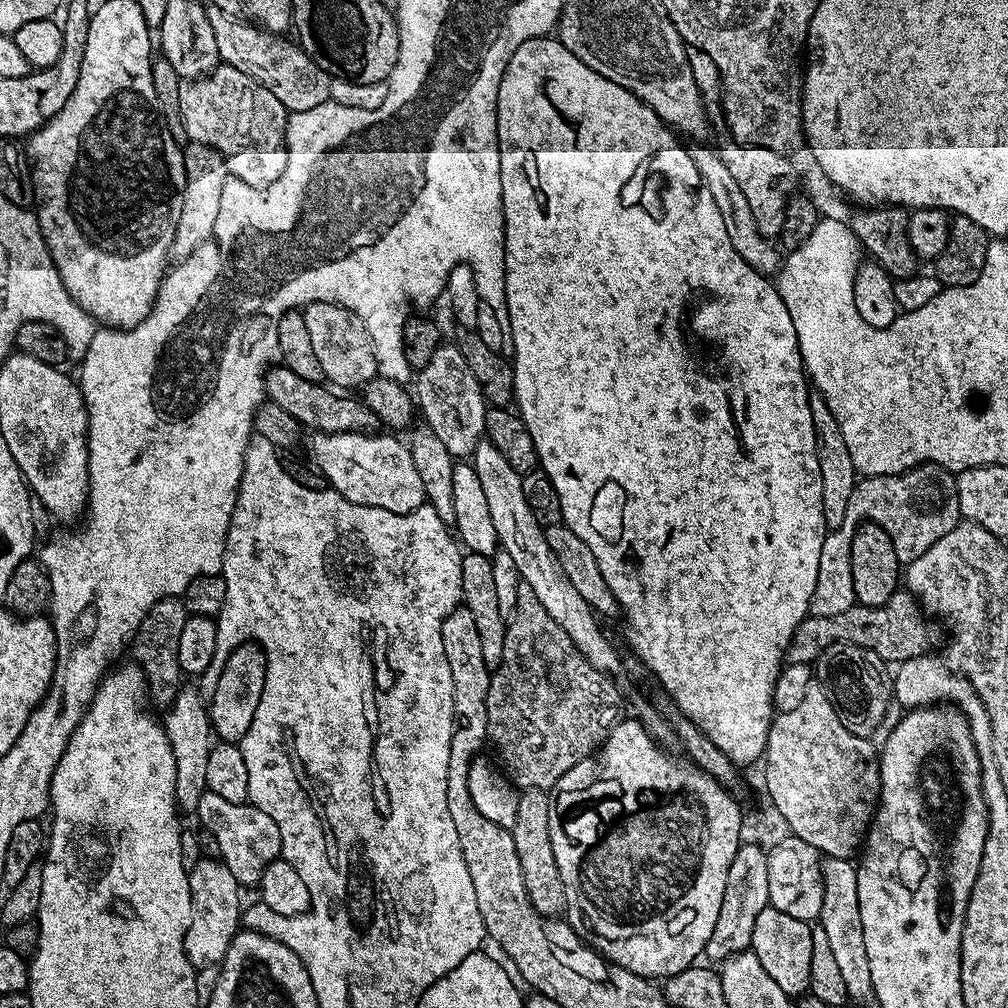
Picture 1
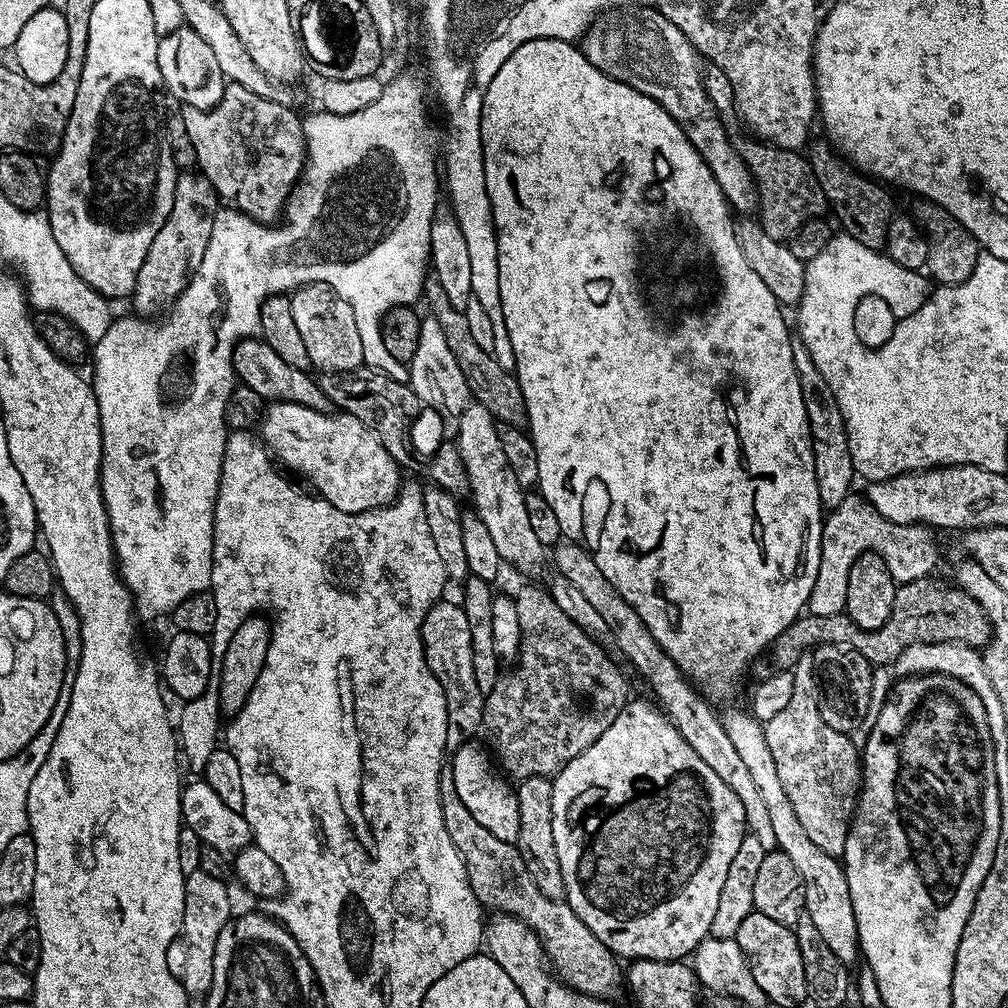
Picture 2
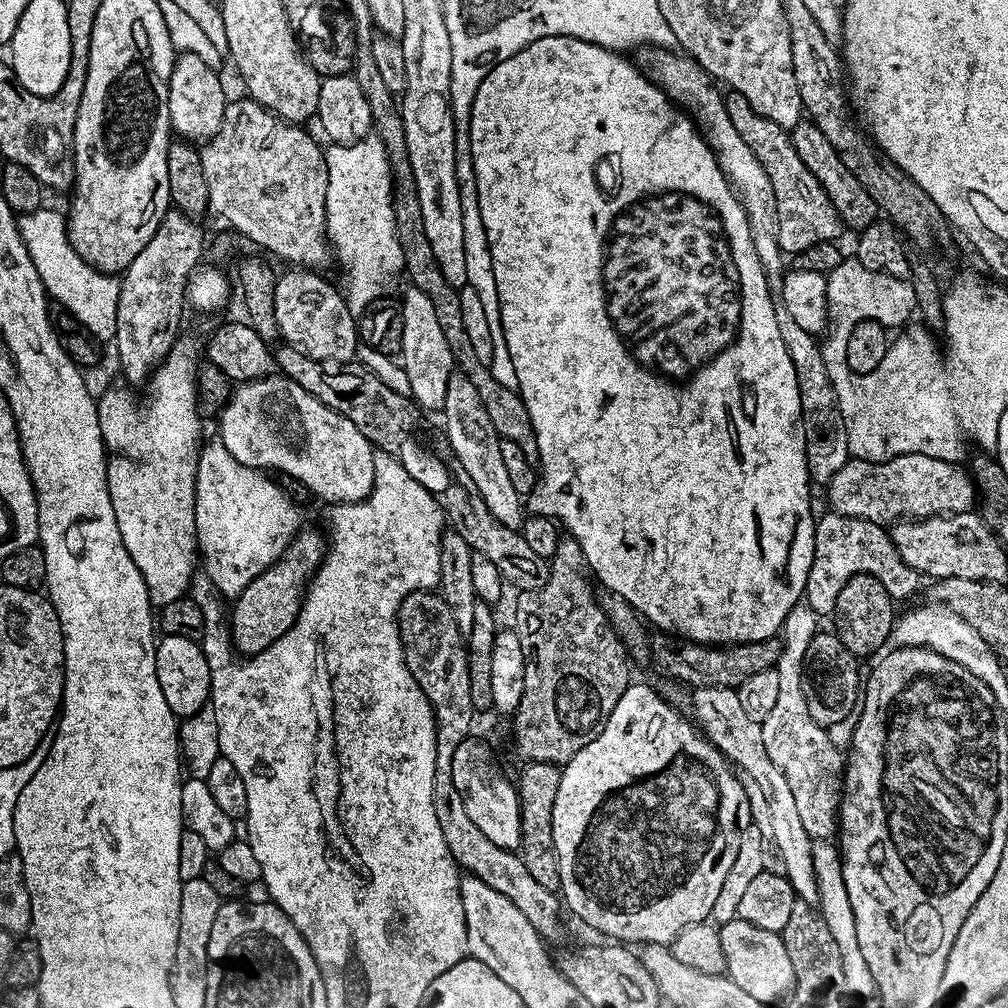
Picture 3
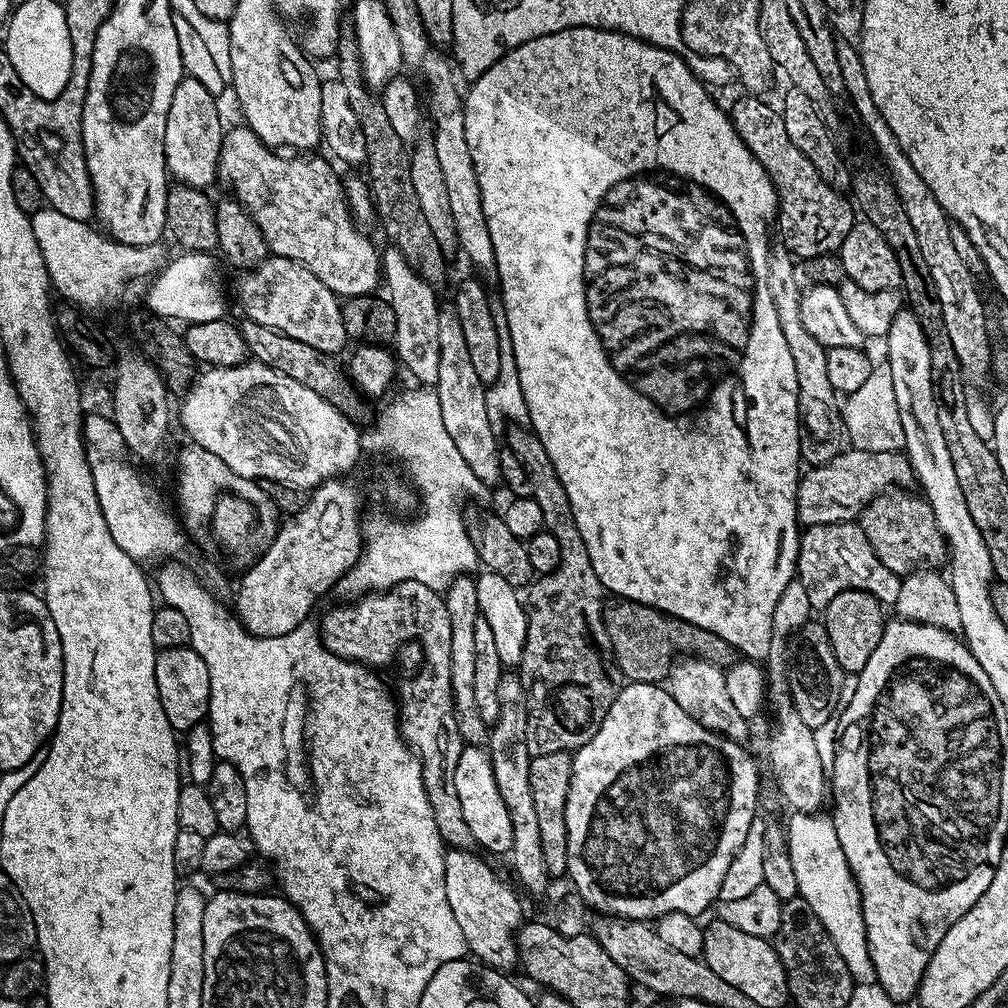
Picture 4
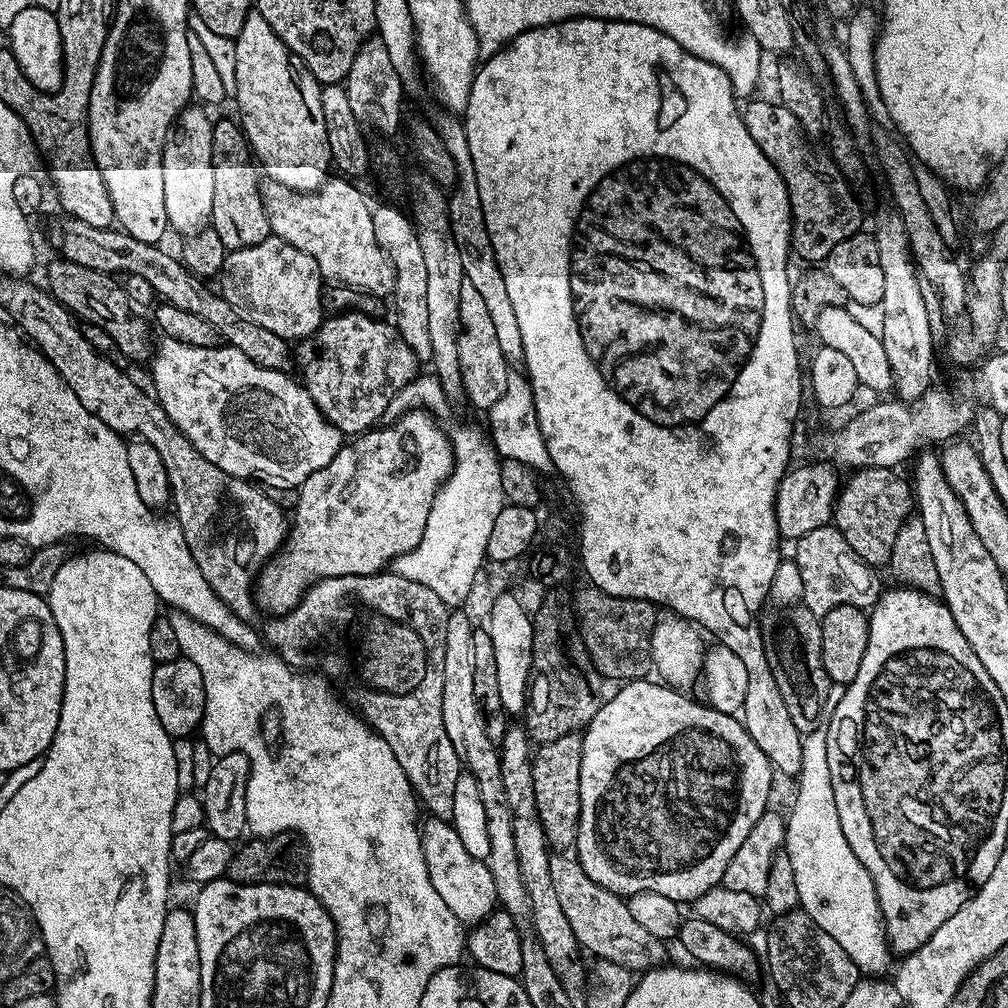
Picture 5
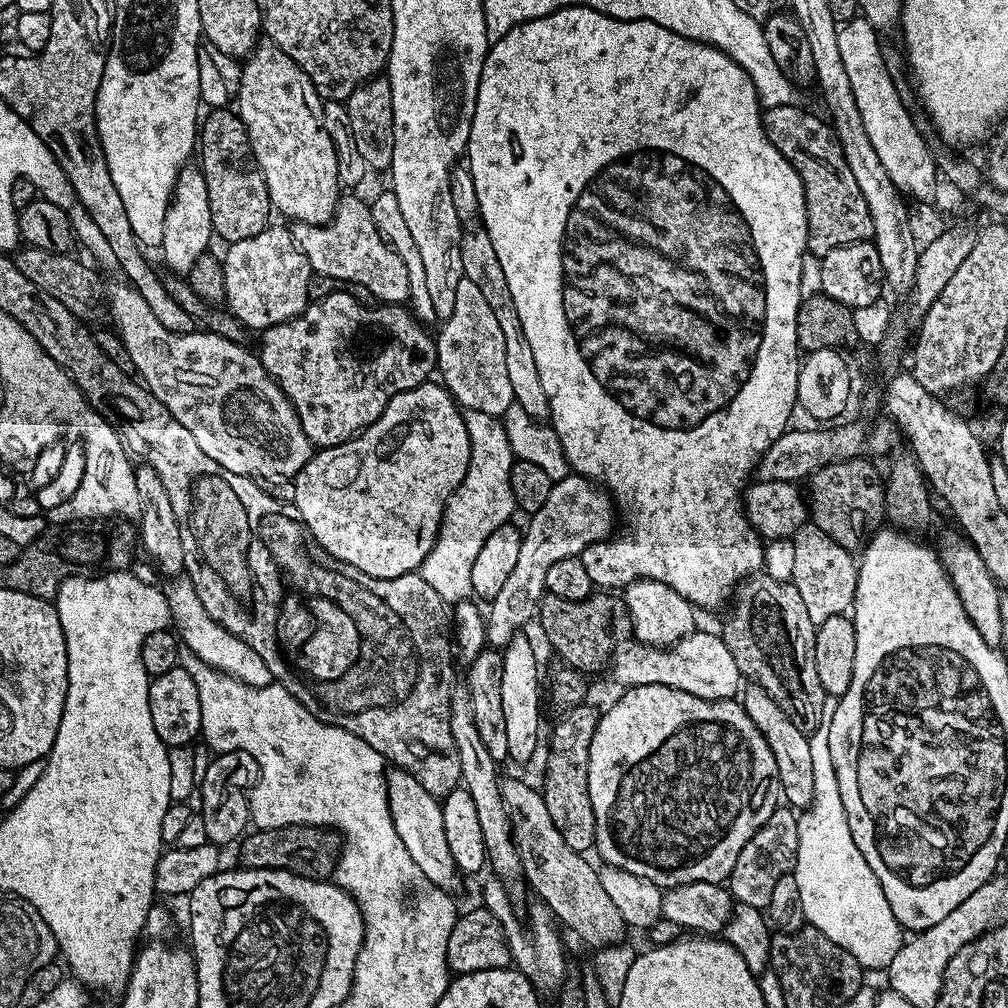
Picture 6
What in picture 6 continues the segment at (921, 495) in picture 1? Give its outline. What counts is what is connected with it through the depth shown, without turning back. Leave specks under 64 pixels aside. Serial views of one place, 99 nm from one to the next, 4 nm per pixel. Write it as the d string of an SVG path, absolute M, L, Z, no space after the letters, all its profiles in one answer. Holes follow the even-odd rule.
M805 522L791 537L791 542L794 546L794 574L790 583L796 587L798 594L802 594L802 603L806 606L806 614L810 614L810 622L818 625L826 622L826 618L845 615L852 607L852 599L856 597L857 557L849 549L838 546L830 534L822 534L822 530L811 522Z

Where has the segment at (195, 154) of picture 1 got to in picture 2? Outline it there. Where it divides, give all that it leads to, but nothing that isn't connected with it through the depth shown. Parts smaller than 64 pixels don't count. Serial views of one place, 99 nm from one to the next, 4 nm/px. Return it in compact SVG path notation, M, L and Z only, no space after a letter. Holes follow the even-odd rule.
M192 170L181 171L176 178L174 206L166 222L162 222L162 230L158 230L146 254L146 262L142 262L142 270L138 270L136 275L130 303L141 317L152 318L163 313L182 294L185 284L198 270L202 254L206 254L217 211L218 197L207 177Z

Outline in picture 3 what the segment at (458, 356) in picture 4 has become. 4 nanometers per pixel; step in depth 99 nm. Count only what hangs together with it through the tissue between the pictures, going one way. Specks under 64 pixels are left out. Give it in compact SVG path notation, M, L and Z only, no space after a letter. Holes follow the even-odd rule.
M453 374L448 380L442 415L442 428L447 433L452 452L463 466L466 466L470 477L474 478L474 483L489 506L491 514L506 527L519 529L526 516L522 498L518 490L514 490L510 474L502 462L502 437L494 430L494 422L490 422L490 414L486 414L486 406L482 406L482 398L478 398L478 390L474 390L474 382L470 382L470 378L462 374Z

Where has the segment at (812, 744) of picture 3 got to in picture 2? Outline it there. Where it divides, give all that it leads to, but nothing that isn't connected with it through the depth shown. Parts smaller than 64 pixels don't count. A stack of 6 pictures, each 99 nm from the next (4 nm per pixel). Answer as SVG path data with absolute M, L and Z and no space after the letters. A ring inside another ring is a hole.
M801 658L791 673L794 694L790 703L764 724L766 746L770 746L770 754L774 754L782 790L786 790L790 806L794 806L794 814L798 814L802 830L806 830L810 842L814 842L818 850L826 850L826 854L840 858L844 855L852 815L860 799L862 752L849 733L826 726L818 710L820 689L811 659Z

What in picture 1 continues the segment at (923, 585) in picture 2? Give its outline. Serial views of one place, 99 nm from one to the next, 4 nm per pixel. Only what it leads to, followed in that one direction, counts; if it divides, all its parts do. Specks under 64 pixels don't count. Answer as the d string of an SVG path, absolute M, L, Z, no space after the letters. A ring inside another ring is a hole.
M898 590L882 606L862 606L853 604L850 610L842 614L814 616L809 614L794 630L794 638L786 653L789 664L815 665L820 655L835 644L853 644L862 646L885 662L903 662L915 656L927 656L940 640L941 625L929 618L920 607L919 600L907 590Z

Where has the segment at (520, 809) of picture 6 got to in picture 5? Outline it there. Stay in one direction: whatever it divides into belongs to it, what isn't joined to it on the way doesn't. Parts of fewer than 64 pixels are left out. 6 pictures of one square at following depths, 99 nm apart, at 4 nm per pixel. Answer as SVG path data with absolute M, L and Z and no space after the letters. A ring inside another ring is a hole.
M553 855L550 860L550 875L555 893L559 897L559 905L562 906L562 913L566 914L574 938L585 953L593 952L596 960L617 963L618 966L628 968L633 974L643 974L665 963L665 941L655 940L632 917L627 899L598 886L598 882L590 882L582 866L571 855Z

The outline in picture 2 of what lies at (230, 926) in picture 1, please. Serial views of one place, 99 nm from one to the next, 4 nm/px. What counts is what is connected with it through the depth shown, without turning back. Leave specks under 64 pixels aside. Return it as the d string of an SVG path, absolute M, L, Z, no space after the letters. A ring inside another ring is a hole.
M202 871L190 874L184 882L184 917L179 936L168 947L168 965L170 974L192 998L207 997L214 978L214 946L218 946L218 934L234 915L232 896L224 883L221 877Z

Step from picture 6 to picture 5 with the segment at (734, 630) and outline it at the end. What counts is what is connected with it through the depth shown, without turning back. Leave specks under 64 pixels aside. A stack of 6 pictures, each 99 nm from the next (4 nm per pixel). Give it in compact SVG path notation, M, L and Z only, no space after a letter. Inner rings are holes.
M776 606L759 617L760 633L764 636L766 660L770 662L772 682L780 691L780 703L790 710L790 719L802 734L821 727L820 715L828 700L830 681L822 666L821 617L803 606Z

